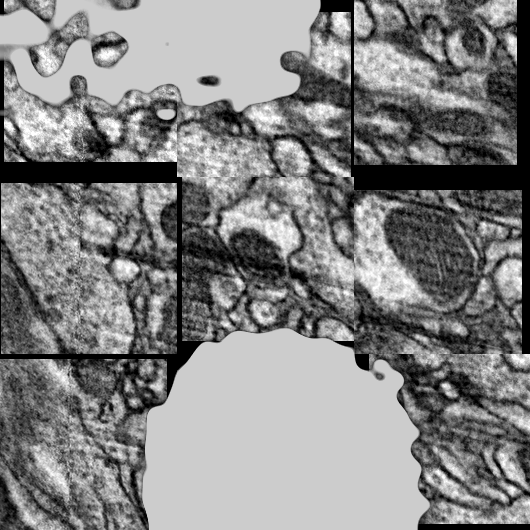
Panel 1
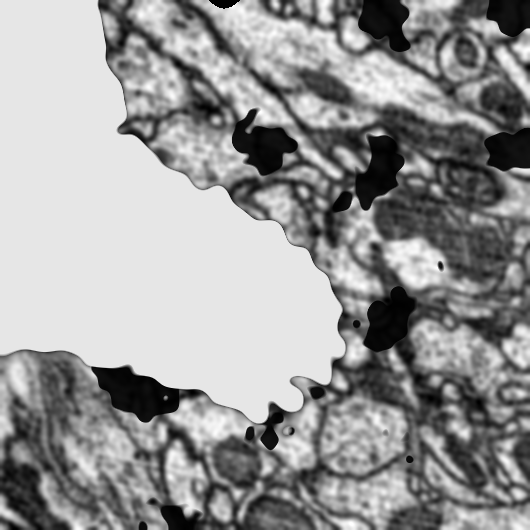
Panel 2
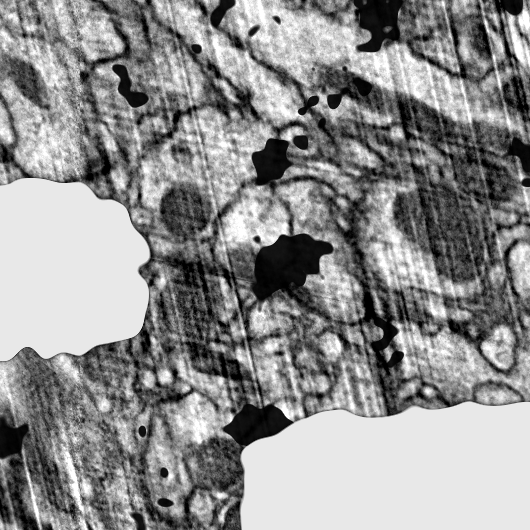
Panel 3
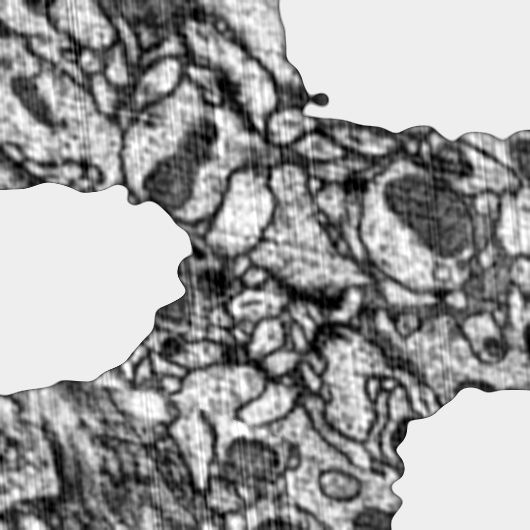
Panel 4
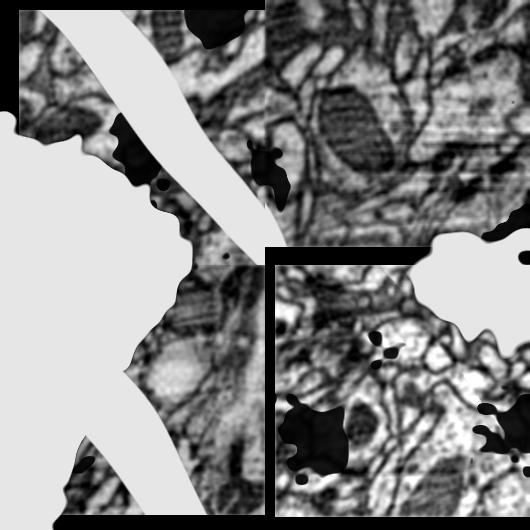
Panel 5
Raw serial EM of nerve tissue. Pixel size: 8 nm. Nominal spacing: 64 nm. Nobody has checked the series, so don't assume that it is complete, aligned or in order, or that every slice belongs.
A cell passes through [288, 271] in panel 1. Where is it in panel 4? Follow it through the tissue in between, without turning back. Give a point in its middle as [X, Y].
[249, 207]

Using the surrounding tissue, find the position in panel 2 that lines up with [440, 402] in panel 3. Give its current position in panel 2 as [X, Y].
[459, 399]

